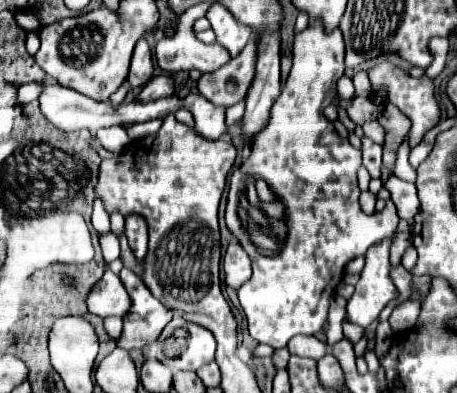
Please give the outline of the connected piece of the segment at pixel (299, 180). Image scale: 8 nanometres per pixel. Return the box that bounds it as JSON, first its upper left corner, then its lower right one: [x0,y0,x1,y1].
[226,19,398,349]

